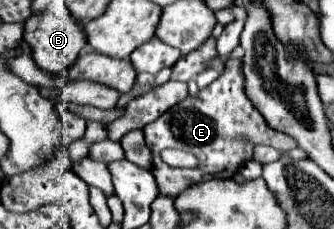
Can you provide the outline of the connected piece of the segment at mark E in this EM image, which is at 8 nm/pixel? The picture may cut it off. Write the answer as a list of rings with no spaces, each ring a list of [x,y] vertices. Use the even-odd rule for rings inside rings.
[[[230,58],[224,62],[224,72],[210,86],[200,90],[196,96],[188,96],[178,102],[174,108],[164,112],[158,120],[144,128],[146,144],[154,154],[154,178],[158,180],[160,194],[178,196],[184,188],[206,182],[210,178],[232,178],[244,162],[252,158],[252,148],[256,144],[268,144],[280,150],[296,148],[296,142],[274,128],[270,128],[260,114],[260,110],[252,104],[252,100],[244,92],[244,74],[242,60]],[[240,138],[248,138],[248,142]],[[164,148],[180,148],[198,158],[196,168],[172,168],[162,162],[160,152]]]

